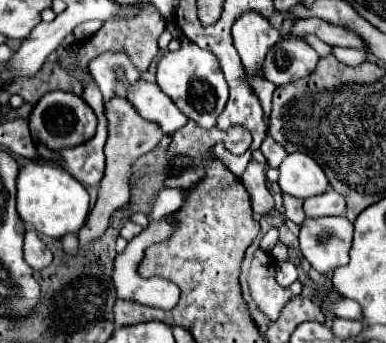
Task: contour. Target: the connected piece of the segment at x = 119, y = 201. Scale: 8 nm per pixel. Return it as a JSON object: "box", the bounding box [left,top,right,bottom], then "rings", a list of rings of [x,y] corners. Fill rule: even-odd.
{"box":[78,97,162,245],"rings":[[[112,97],[110,101],[106,101],[106,119],[108,119],[108,139],[106,139],[106,173],[98,191],[98,201],[86,221],[86,227],[80,229],[78,239],[82,245],[98,239],[108,223],[110,223],[110,215],[116,211],[116,207],[122,207],[130,201],[130,187],[128,187],[128,177],[130,177],[130,165],[144,153],[148,153],[150,149],[154,149],[158,145],[158,141],[162,139],[162,131],[158,129],[158,125],[144,121],[142,117],[138,117],[138,113],[132,109],[132,105],[122,99],[122,97]]]}

